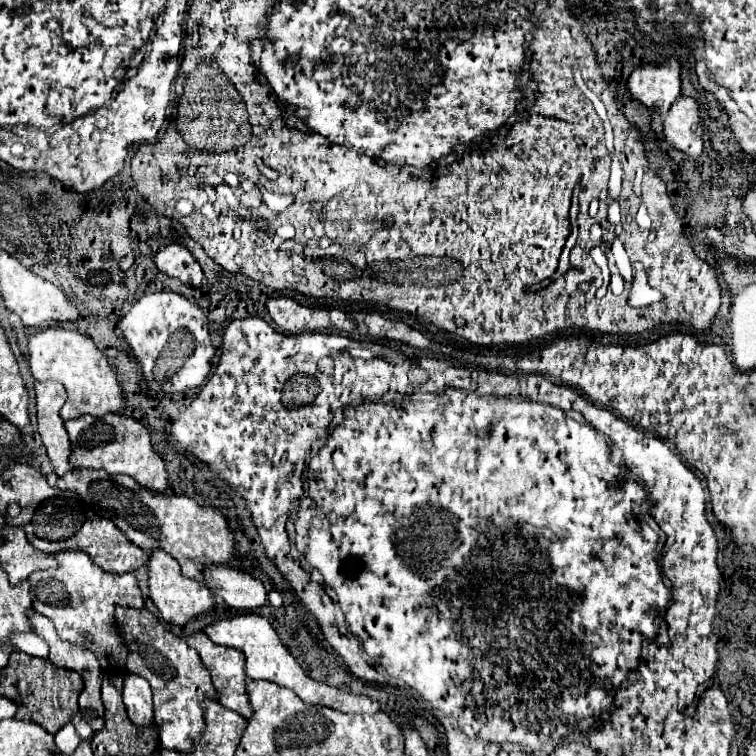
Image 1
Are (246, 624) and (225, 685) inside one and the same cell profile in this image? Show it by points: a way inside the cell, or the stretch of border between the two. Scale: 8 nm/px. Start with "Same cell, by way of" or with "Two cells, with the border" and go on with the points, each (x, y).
Two cells, with the border (205, 632), (214, 644), (235, 648), (244, 653), (245, 673), (247, 679), (249, 679)

